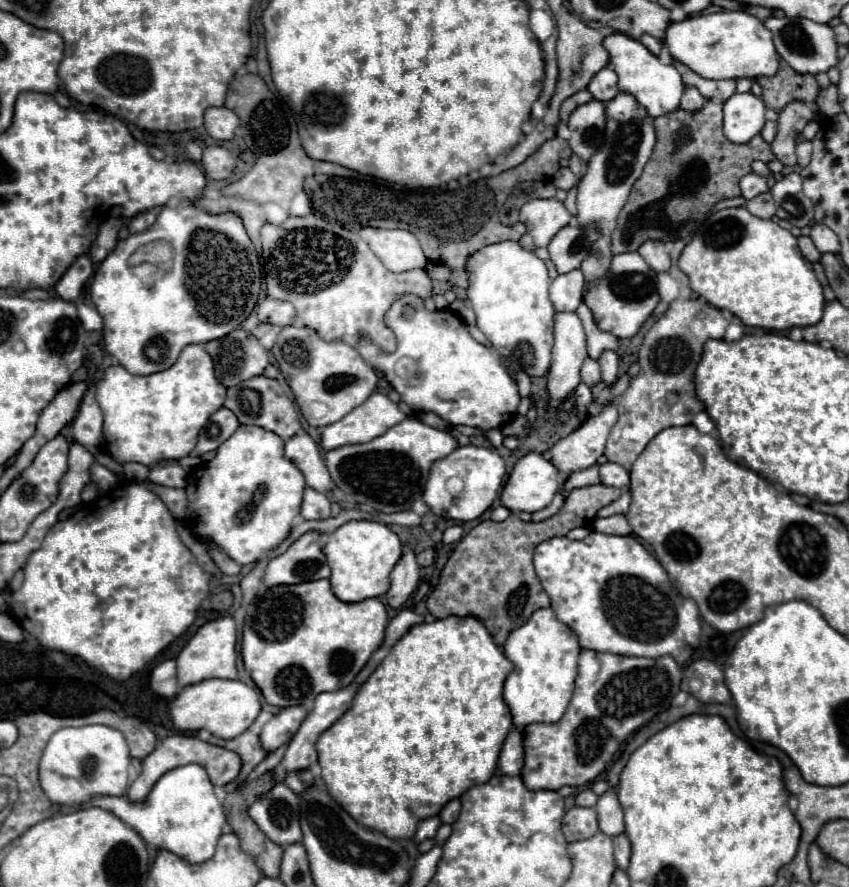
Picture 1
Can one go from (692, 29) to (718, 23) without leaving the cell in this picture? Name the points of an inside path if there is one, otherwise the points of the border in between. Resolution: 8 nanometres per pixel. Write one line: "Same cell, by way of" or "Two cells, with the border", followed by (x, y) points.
Same cell, by way of (705, 25)

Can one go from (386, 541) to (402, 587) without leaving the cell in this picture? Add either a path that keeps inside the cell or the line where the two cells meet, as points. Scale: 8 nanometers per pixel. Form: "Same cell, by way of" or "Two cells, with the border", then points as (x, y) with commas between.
Two cells, with the border (384, 598), (391, 587), (391, 572), (393, 572), (393, 568), (397, 565), (406, 549)

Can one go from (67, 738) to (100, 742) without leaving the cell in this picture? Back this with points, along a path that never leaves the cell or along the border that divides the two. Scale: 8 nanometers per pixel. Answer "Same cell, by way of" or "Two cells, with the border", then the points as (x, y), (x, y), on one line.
Same cell, by way of (84, 740)

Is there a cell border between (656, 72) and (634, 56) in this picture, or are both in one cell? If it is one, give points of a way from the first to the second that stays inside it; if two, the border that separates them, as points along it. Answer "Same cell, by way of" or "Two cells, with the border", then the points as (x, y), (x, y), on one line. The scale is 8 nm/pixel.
Same cell, by way of (642, 68)

